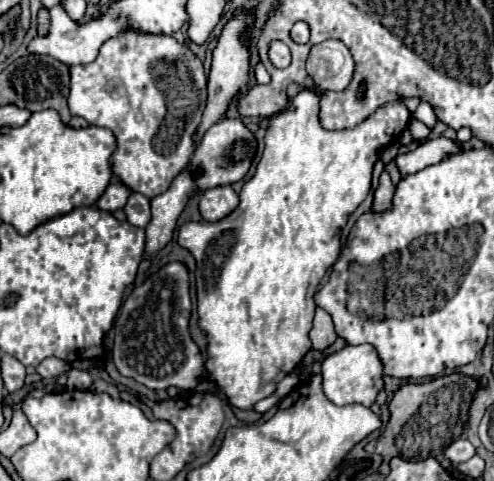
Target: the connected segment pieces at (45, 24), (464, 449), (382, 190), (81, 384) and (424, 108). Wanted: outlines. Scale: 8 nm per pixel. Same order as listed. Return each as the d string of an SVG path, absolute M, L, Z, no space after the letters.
M42 6L38 12L36 21L37 21L37 32L40 35L47 35L50 23L49 9Z
M457 439L457 441L453 441L453 443L445 449L445 457L447 457L453 465L465 463L465 461L471 459L473 455L475 455L475 447L473 447L467 439Z
M383 173L379 179L379 187L373 193L371 211L389 211L389 203L393 203L393 191L395 191L395 185L391 183L389 175Z
M81 369L69 371L69 379L67 379L69 389L91 389L91 385L93 385L93 377L89 371L81 371Z
M425 101L417 107L417 111L413 113L413 117L419 119L419 121L423 121L429 129L433 129L435 123L437 123L437 117L435 117L435 113L433 113L433 107L431 107L429 103L425 103Z

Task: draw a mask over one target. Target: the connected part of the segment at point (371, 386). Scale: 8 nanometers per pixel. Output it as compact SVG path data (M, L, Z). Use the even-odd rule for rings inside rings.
M369 343L347 345L323 361L321 377L323 377L323 391L331 403L335 405L361 403L365 407L371 407L379 391L383 389L383 363L375 347Z

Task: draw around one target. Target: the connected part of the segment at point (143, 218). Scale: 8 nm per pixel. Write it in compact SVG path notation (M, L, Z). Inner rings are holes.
M131 193L127 205L123 207L127 221L135 227L145 227L151 221L151 207L149 207L149 199L141 193Z

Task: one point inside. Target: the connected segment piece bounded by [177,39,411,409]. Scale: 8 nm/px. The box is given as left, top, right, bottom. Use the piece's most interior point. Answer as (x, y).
(257, 270)

